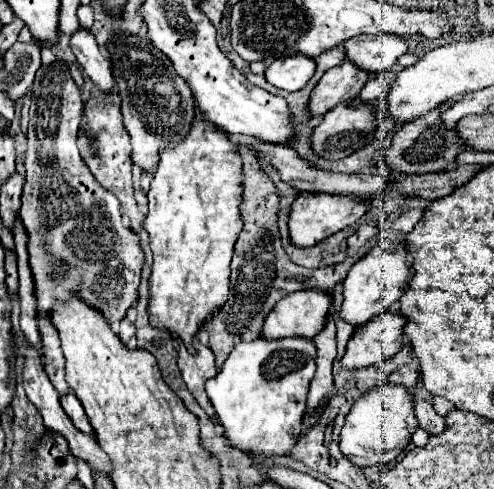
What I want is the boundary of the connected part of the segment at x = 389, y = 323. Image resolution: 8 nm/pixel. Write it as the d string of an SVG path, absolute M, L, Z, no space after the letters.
M387 310L383 316L375 316L371 324L357 328L347 342L345 356L341 358L343 368L359 370L393 358L401 350L403 324L405 320L401 314L391 314Z

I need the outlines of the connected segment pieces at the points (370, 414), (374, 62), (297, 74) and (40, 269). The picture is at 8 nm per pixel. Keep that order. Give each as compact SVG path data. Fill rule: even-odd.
M385 382L379 388L363 394L347 414L345 426L341 430L341 452L349 458L351 464L359 468L379 466L393 462L411 440L411 432L417 430L417 420L411 408L413 394L403 386Z
M355 36L343 42L345 58L365 72L387 72L397 58L407 52L407 44L399 36Z
M289 56L287 60L275 60L267 70L265 78L275 88L295 92L301 90L313 76L315 62L307 56Z
M63 68L55 80L61 84L33 86L25 156L27 174L19 216L29 234L29 264L35 276L45 368L57 392L65 394L69 388L63 380L65 360L59 334L51 328L45 312L51 310L53 300L75 292L77 296L83 296L87 304L99 308L107 320L117 326L127 308L137 300L143 252L139 248L139 238L121 224L119 200L97 184L79 154L77 134L83 114L79 86L71 78L69 68ZM63 264L69 264L71 268L63 268Z

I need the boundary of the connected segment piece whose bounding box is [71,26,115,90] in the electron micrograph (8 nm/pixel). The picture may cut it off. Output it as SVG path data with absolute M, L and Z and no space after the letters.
M79 28L71 36L71 50L79 62L79 66L91 76L93 84L101 90L115 90L115 80L111 74L109 60L101 54L101 48L87 28Z

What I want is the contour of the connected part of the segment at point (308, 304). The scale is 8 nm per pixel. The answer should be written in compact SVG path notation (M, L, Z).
M301 290L281 298L275 308L267 314L261 338L307 338L311 340L325 326L325 316L331 308L331 296L319 290Z

